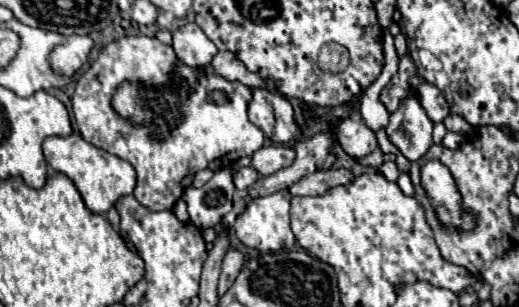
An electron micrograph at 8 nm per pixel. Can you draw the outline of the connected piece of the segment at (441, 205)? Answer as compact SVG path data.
M435 159L427 161L421 169L421 181L443 225L459 227L459 229L475 227L475 217L471 213L461 211L461 195L455 187L455 179L451 177L445 165L441 165Z

